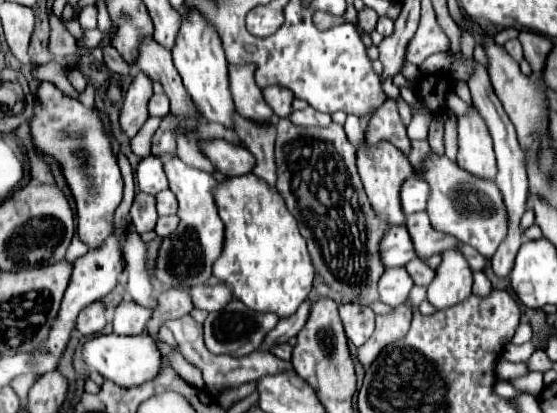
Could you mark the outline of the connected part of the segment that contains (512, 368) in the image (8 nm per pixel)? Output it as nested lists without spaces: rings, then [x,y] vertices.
[[[501,356],[501,360],[497,360],[497,378],[499,380],[513,380],[513,378],[521,378],[529,374],[527,362],[509,362]]]

